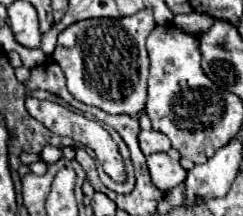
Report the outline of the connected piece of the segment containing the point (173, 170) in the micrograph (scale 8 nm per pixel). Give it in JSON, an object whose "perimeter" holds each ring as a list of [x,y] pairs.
{"perimeter":[[[150,154],[148,170],[150,170],[154,186],[162,192],[182,184],[186,178],[186,170],[180,166],[180,162],[172,160],[168,154]]]}

